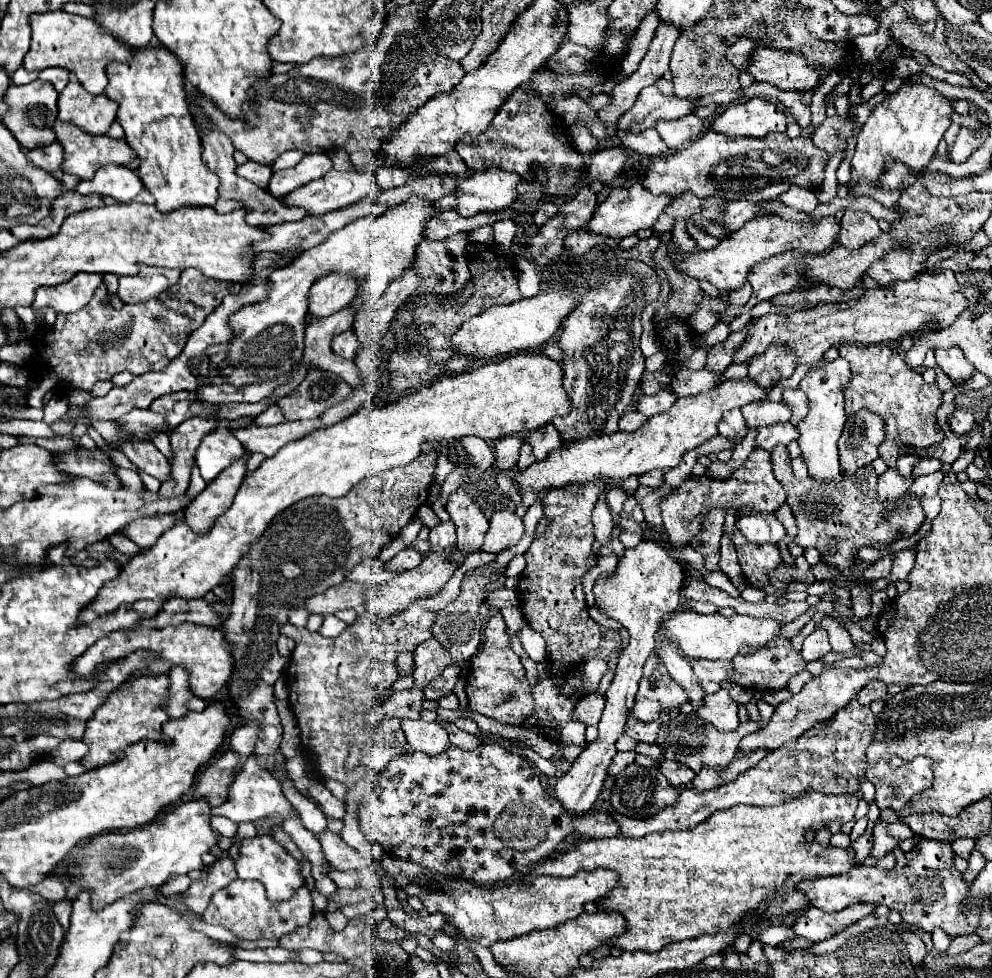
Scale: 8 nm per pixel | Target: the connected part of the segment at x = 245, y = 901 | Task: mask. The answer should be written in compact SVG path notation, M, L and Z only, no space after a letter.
M236 878L226 888L218 890L212 896L206 912L202 914L202 920L208 924L220 924L228 928L240 940L260 940L260 938L280 938L284 934L290 934L296 928L306 926L312 920L312 916L314 916L312 898L306 886L302 886L286 902L270 902L260 882Z

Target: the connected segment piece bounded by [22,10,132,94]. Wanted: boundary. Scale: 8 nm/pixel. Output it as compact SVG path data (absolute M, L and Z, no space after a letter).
M62 10L56 12L42 12L30 16L30 28L32 28L32 46L24 58L24 68L28 72L44 70L50 66L60 66L70 72L74 72L80 80L80 84L92 92L102 94L106 88L106 64L112 60L128 60L132 56L130 48L118 40L114 40L110 34L104 34L100 26L96 26L94 20L74 16Z

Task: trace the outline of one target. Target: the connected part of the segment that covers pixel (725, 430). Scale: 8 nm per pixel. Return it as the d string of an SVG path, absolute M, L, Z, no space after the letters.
M734 408L732 412L724 412L724 420L720 420L718 424L718 432L722 436L728 436L728 438L740 438L746 434L746 422L744 422L744 416L738 408Z

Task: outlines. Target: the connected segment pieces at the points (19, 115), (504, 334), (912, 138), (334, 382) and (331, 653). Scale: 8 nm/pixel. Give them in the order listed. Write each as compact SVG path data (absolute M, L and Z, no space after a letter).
M34 80L34 82L24 84L24 86L10 86L4 100L8 104L8 116L4 116L2 122L24 150L48 146L56 140L56 136L52 132L52 122L58 116L58 106L56 106L58 92L54 90L54 86L50 82Z
M544 290L534 298L524 298L520 302L508 306L492 306L486 312L472 316L466 320L458 332L452 336L452 350L456 356L464 358L494 358L516 352L526 352L538 348L558 330L560 322L574 308L574 292L572 290Z
M908 82L898 92L890 94L882 104L878 104L870 118L866 120L858 144L856 154L850 162L850 180L846 184L848 194L856 196L854 188L862 182L878 186L880 176L886 172L886 160L898 160L906 164L912 172L920 174L930 164L936 154L936 146L940 144L944 132L950 126L950 114L954 112L948 98L944 98L938 90L928 88L918 82Z
M310 370L304 382L286 398L278 400L284 420L318 418L326 408L346 398L350 386L336 374Z
M412 604L408 610L380 622L370 618L368 614L360 614L356 624L348 626L336 638L324 638L318 632L308 632L306 628L292 626L290 622L280 626L280 634L294 640L294 650L286 676L290 702L302 730L302 744L306 748L306 754L310 750L310 758L324 780L334 778L346 788L352 788L362 778L362 774L368 772L368 766L364 764L346 770L344 762L348 758L350 746L354 744L406 744L404 740L400 740L398 720L384 720L378 730L368 732L364 716L372 706L378 706L388 696L392 696L390 686L398 678L398 670L394 664L396 654L404 650L414 650L418 644L432 638L430 628L434 620L436 612L428 612L420 604Z

